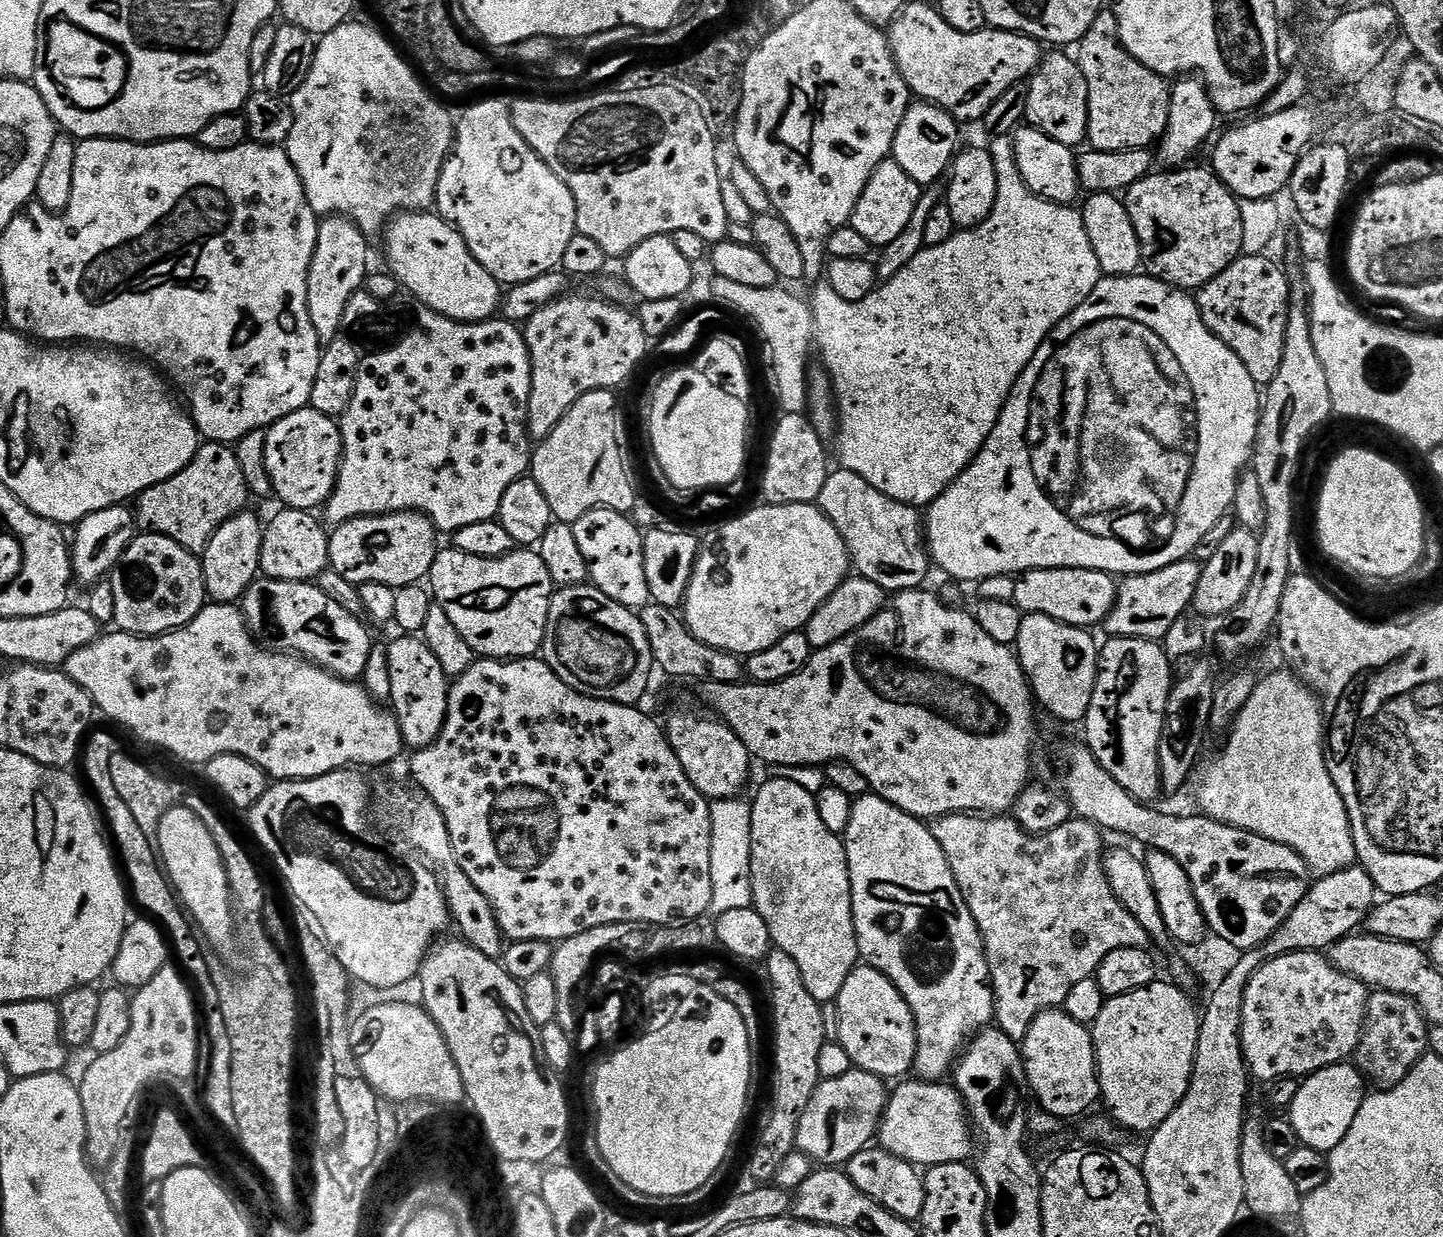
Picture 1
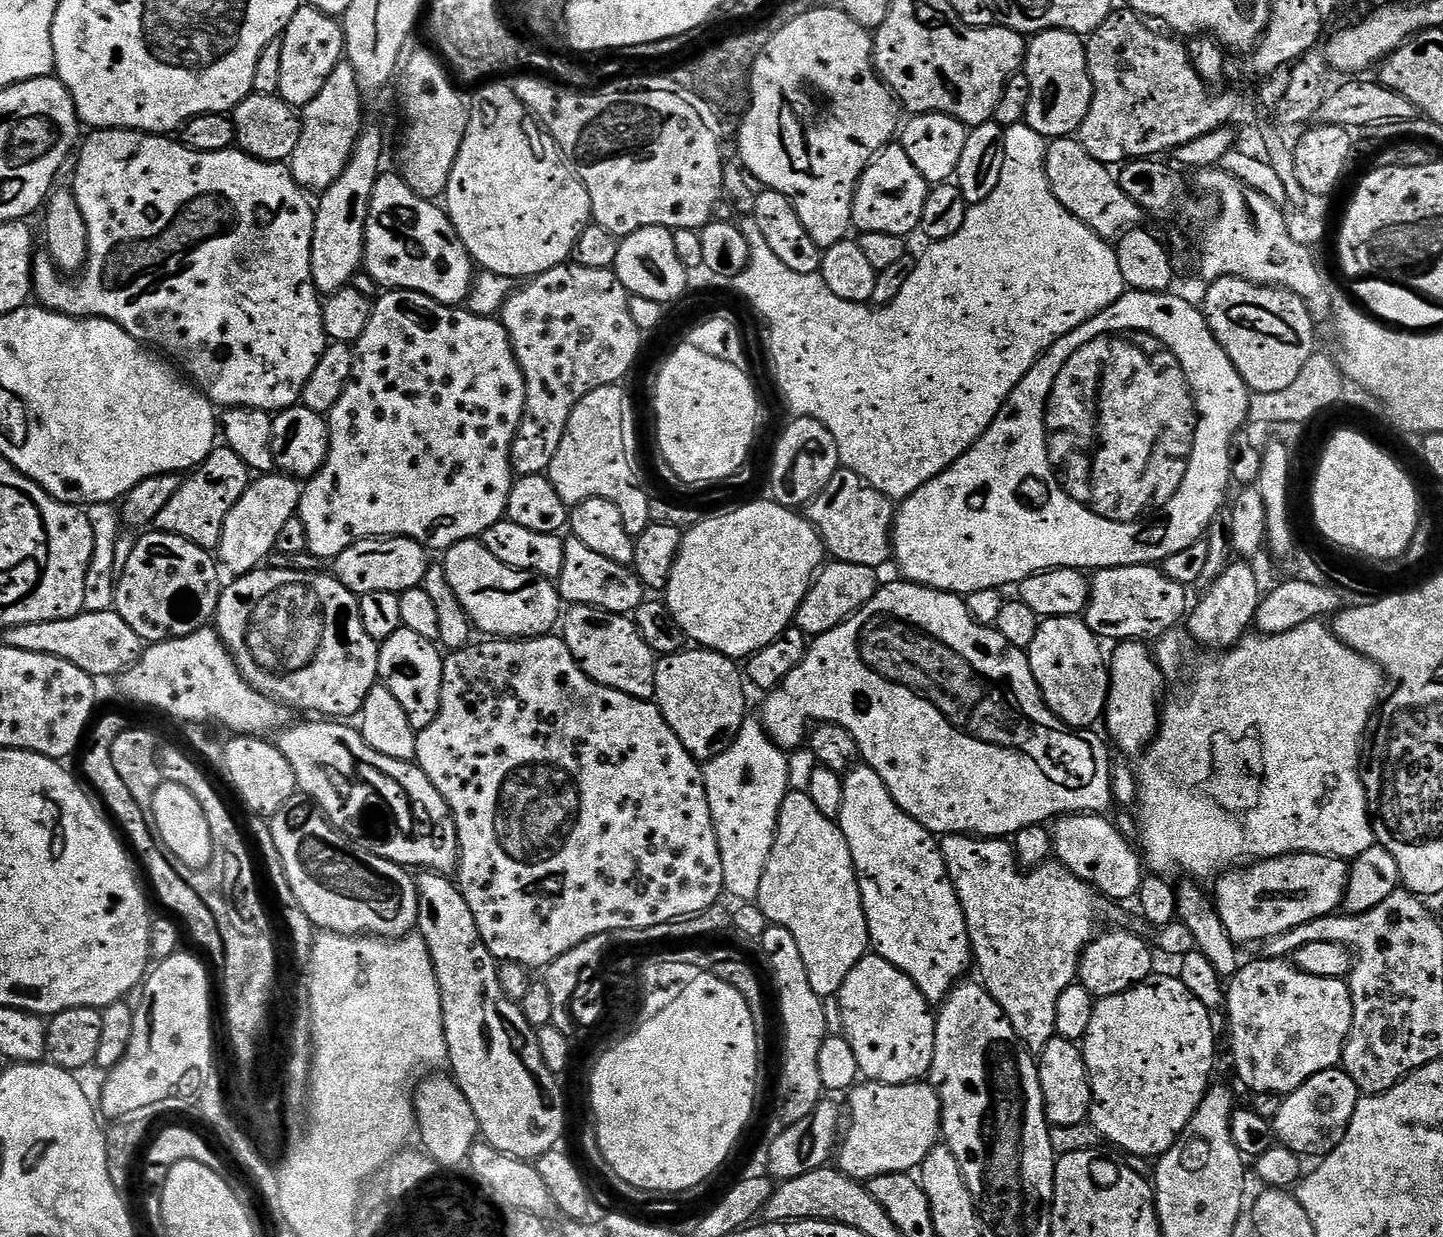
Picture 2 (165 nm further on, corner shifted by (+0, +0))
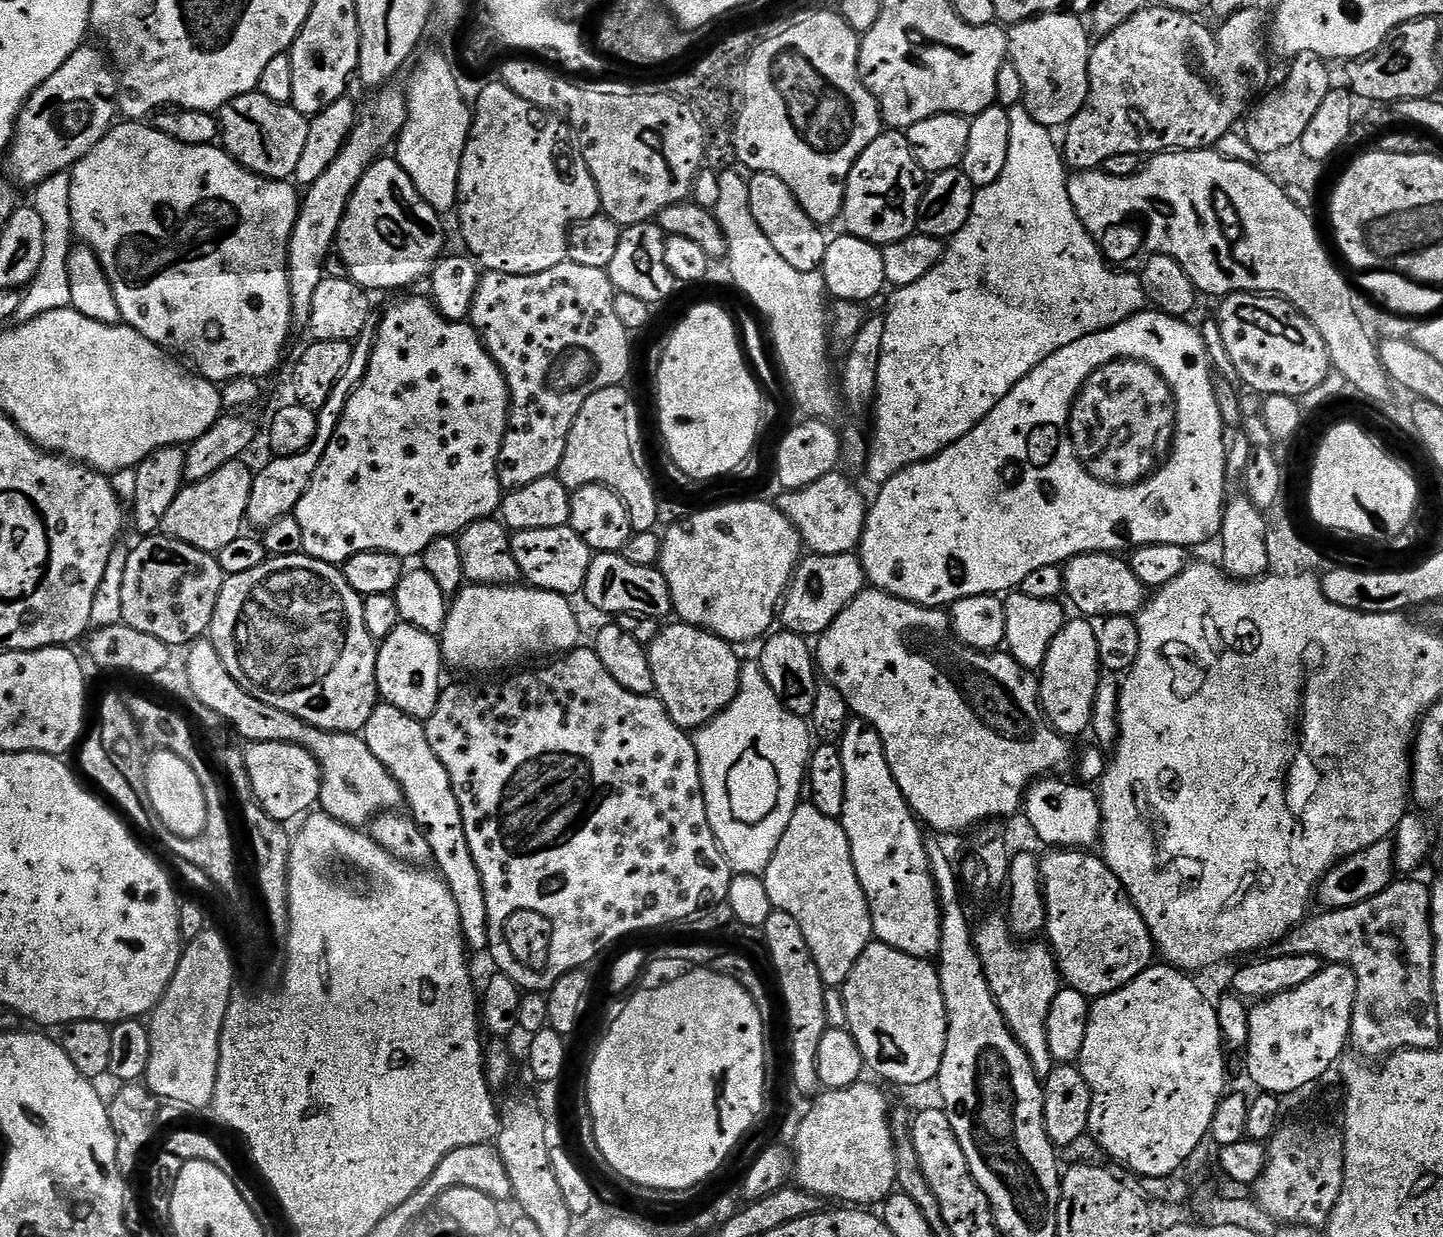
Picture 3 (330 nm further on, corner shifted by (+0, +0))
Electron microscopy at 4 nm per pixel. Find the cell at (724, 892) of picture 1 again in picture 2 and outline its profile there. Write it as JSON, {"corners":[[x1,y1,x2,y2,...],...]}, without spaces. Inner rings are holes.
{"corners":[[745,719,738,738,726,751,703,765,710,814,722,854,724,890,736,902,756,900,762,874,766,874,766,858,774,846,776,819,790,791,785,749,772,741,759,719,752,719]]}

